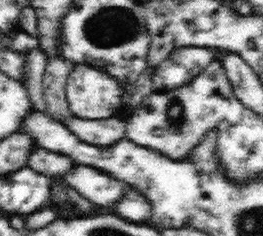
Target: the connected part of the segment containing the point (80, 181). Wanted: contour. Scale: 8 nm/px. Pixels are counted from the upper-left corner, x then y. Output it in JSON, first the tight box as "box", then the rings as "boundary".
{"box":[65,166,126,206],"boundary":[[[77,166],[73,168],[65,180],[71,188],[75,188],[83,198],[97,206],[115,206],[123,196],[123,188],[126,182],[115,180],[105,171],[89,168],[89,166]]]}

